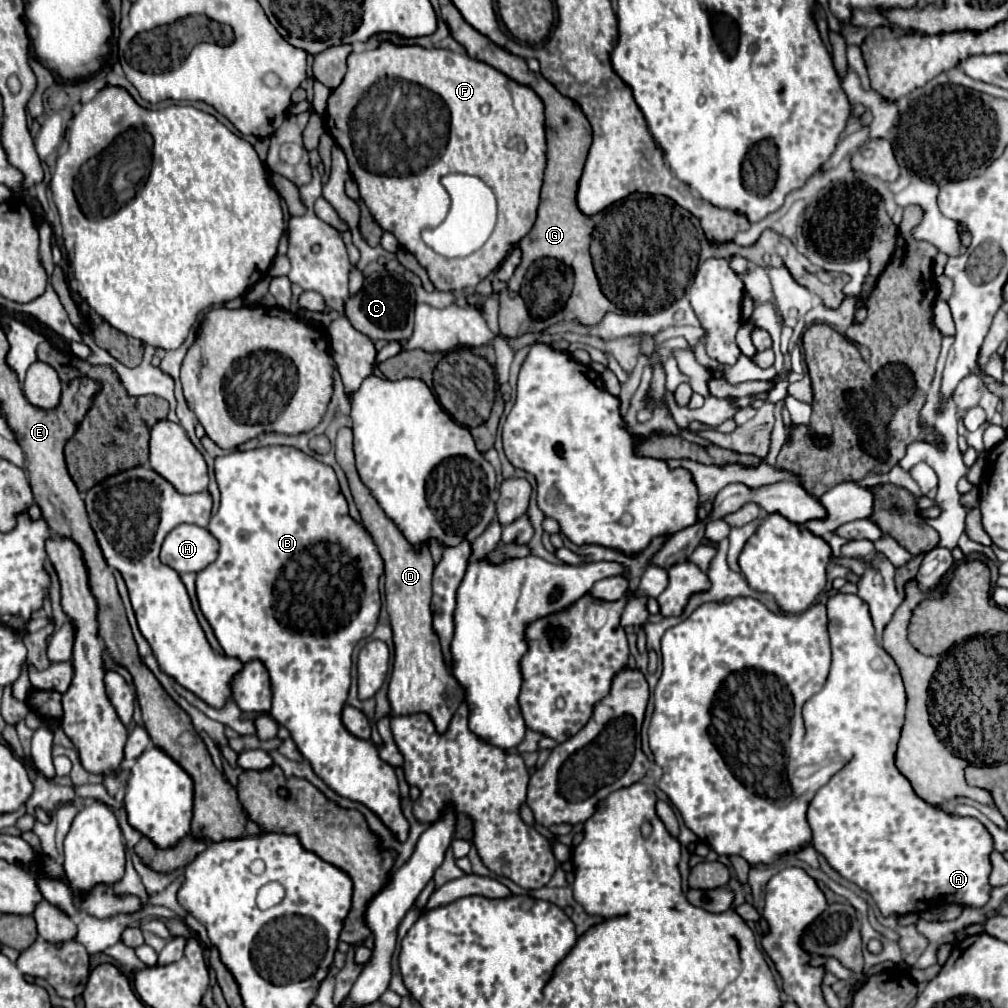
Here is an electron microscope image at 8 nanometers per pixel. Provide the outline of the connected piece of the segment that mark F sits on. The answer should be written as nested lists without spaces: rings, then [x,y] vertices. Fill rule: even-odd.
[[[381,41],[377,49],[351,53],[347,57],[347,73],[341,85],[333,89],[327,99],[325,129],[343,149],[351,167],[351,175],[359,185],[361,199],[365,201],[373,219],[381,225],[383,231],[393,233],[403,249],[407,249],[417,257],[417,261],[425,267],[431,283],[439,291],[457,291],[463,287],[475,287],[481,279],[485,279],[491,271],[495,271],[501,265],[501,261],[531,231],[535,223],[547,151],[543,103],[537,97],[537,93],[533,93],[533,89],[509,79],[505,73],[497,71],[495,67],[483,61],[471,59],[461,53],[453,53],[449,49],[423,49],[419,45],[399,47],[389,41]],[[483,103],[491,105],[491,111],[487,115],[479,111]],[[385,121],[389,121],[389,133],[397,137],[395,155],[391,149],[391,159],[387,167],[385,167]],[[513,137],[521,137],[525,141],[525,151],[517,153],[509,147],[509,141]],[[449,173],[467,173],[483,179],[493,189],[499,207],[493,237],[489,237],[489,241],[481,249],[477,249],[477,253],[471,253],[469,257],[463,259],[447,259],[429,249],[421,239],[423,229],[429,229],[429,225],[435,227],[433,225],[435,221],[431,217],[433,213],[437,215],[439,207],[437,205],[439,181]]]

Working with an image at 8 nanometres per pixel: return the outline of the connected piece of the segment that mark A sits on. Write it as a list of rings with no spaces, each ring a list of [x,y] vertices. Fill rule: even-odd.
[[[837,593],[833,597],[829,597],[827,601],[827,613],[829,613],[829,637],[831,637],[831,649],[833,649],[833,663],[827,675],[827,681],[823,685],[823,689],[813,695],[805,707],[803,707],[803,719],[805,719],[805,742],[808,746],[813,746],[813,761],[821,761],[823,756],[852,756],[851,761],[845,764],[845,767],[835,773],[831,777],[831,781],[821,787],[817,791],[817,795],[813,797],[813,801],[809,803],[809,811],[807,811],[807,821],[811,825],[813,831],[813,847],[827,859],[827,863],[847,881],[853,881],[855,885],[859,885],[861,889],[865,889],[877,903],[877,907],[881,909],[881,913],[885,917],[891,915],[905,915],[905,913],[923,913],[931,907],[941,907],[947,903],[957,903],[961,907],[983,907],[989,901],[989,893],[991,893],[991,885],[989,885],[989,873],[991,873],[991,861],[989,855],[993,851],[993,837],[987,831],[987,827],[977,821],[975,817],[953,817],[949,813],[945,813],[943,809],[923,801],[911,787],[911,783],[907,781],[905,775],[899,773],[899,769],[895,767],[895,749],[897,749],[897,741],[899,741],[899,733],[901,733],[901,725],[903,725],[903,715],[905,715],[905,689],[903,689],[903,681],[899,675],[899,669],[893,661],[893,657],[877,645],[875,641],[875,629],[869,617],[869,607],[865,605],[865,601],[861,601],[857,595],[843,595]]]

